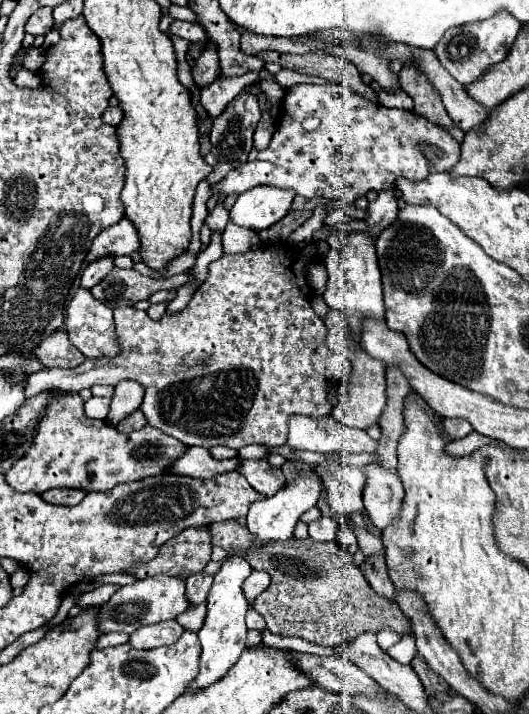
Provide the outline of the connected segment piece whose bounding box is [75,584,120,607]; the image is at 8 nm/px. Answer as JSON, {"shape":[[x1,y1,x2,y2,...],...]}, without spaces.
{"shape":[[102,585,91,592,86,592,76,597,75,605,85,607,104,604,119,588,119,585]]}

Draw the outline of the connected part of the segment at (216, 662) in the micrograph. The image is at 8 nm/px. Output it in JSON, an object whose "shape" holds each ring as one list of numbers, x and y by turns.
{"shape":[[229,555,225,565,221,567,221,571,215,575,215,585,211,587,209,597,207,597,207,609,209,609,207,619,205,619,203,629,199,631,199,641,203,647,203,653,199,659,199,673,189,683,189,689,185,689,185,693,195,693,195,691,201,691,201,689,217,683,221,677,225,677,225,673,241,657,241,653,245,649,245,641,247,641,245,613,249,609,247,599,241,591,241,585,249,577,251,571,253,571,251,565,243,557]]}

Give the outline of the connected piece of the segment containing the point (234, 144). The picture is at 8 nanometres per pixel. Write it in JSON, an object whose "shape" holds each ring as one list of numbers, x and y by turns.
{"shape":[[243,91,213,121,211,153,231,165,245,163,253,149,253,133,261,119,257,97]]}

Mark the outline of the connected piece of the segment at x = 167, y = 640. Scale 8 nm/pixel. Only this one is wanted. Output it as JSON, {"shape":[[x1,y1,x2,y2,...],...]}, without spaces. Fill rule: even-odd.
{"shape":[[177,621,145,625,131,635,129,645,133,645,135,649,155,649,163,645,173,645,183,635,183,631,185,629]]}

